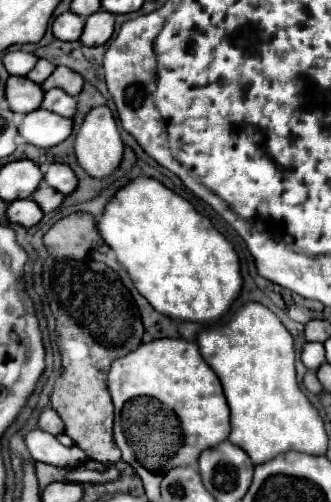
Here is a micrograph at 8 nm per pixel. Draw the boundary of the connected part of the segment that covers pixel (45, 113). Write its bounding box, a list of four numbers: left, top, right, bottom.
[18,108,72,148]

